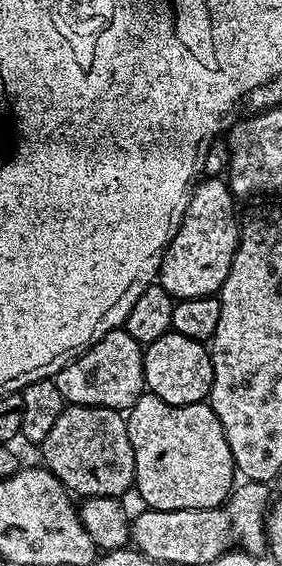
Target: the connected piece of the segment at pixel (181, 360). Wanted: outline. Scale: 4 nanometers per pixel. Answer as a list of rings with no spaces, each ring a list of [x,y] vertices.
[[[165,333],[157,342],[143,348],[143,382],[150,395],[173,406],[204,403],[213,386],[213,362],[208,345],[202,340],[185,338],[185,334]]]

